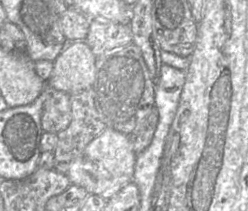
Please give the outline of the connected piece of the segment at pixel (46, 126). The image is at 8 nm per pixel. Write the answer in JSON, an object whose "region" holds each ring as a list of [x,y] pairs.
{"region":[[[45,86],[41,95],[44,96],[41,125],[45,132],[59,133],[71,122],[71,95]]]}

